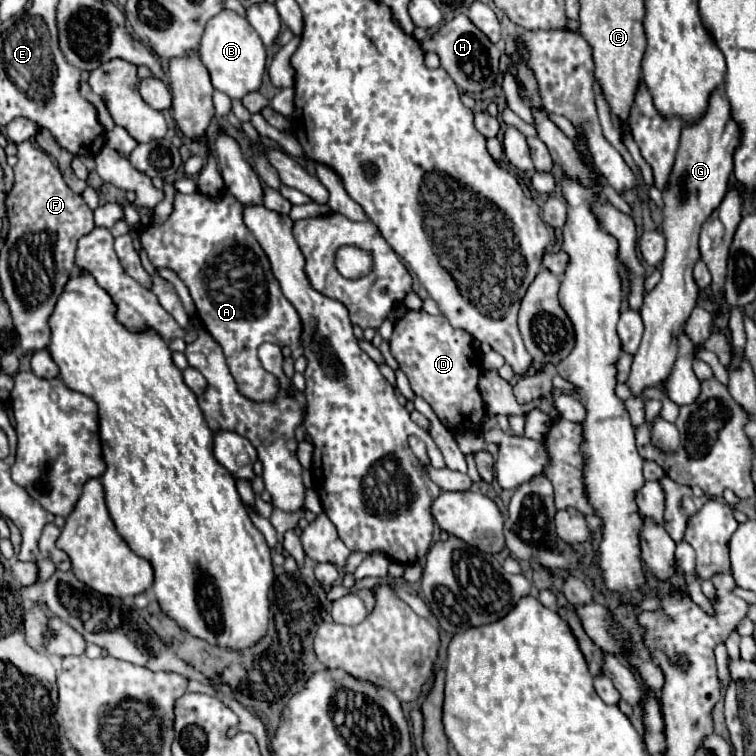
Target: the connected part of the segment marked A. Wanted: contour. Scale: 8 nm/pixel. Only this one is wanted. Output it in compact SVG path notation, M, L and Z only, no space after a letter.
M175 193L173 211L169 219L161 225L143 227L139 233L141 245L147 251L149 261L155 267L167 267L177 273L177 277L187 285L193 303L197 307L199 319L211 337L221 345L231 375L235 377L239 391L253 401L271 401L277 393L277 381L271 373L267 373L259 361L257 349L263 343L275 343L279 347L299 345L301 335L301 319L295 307L283 297L277 279L271 273L269 259L263 253L261 245L255 241L247 225L243 225L243 207L231 193L221 193L217 197L209 197L205 193L183 195Z

